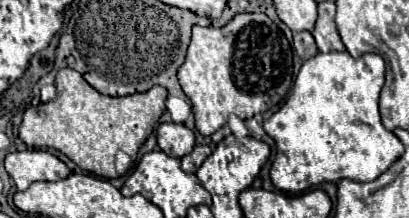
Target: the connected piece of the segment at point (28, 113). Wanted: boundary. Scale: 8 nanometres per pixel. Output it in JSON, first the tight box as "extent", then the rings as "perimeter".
{"extent":[18,69,168,179],"perimeter":[[[60,69],[56,73],[56,87],[58,97],[54,101],[26,108],[18,137],[28,149],[56,149],[70,157],[80,169],[104,179],[116,177],[116,151],[130,151],[130,157],[136,159],[138,149],[144,145],[160,115],[164,113],[164,101],[168,97],[164,87],[152,87],[146,93],[128,97],[106,97],[90,87],[74,69]]]}

